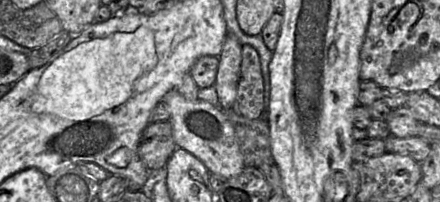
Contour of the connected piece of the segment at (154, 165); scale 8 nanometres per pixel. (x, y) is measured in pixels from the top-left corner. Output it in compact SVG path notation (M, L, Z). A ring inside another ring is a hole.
M168 120L154 122L141 133L138 155L149 170L159 170L166 166L176 148L171 123Z

